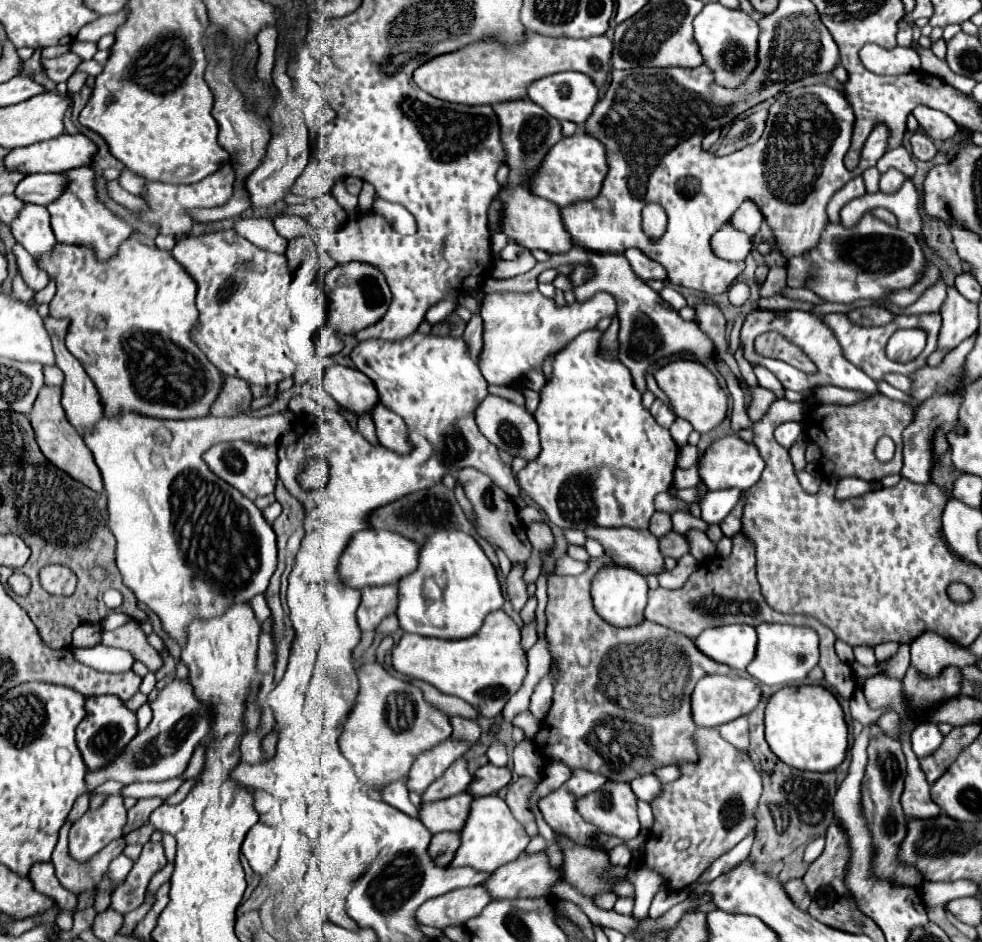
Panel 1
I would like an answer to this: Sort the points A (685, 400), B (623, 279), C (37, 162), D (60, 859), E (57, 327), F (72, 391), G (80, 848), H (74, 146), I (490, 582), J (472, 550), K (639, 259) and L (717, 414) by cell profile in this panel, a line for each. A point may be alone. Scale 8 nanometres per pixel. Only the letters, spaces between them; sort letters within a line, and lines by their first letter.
A L
B
C H
D
E F
G
I J
K

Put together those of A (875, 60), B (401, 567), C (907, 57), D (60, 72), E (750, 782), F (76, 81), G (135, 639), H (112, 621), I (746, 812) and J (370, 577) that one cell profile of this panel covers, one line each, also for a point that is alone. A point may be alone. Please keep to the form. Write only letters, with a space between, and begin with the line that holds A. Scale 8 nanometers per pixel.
A C
B J
D
E I
F
G
H

